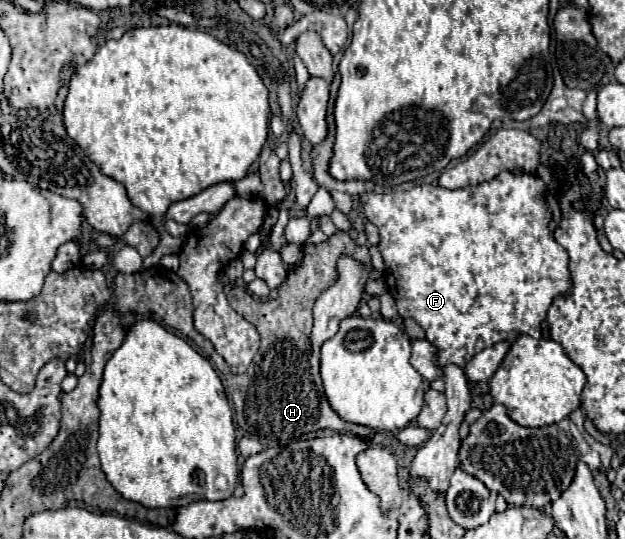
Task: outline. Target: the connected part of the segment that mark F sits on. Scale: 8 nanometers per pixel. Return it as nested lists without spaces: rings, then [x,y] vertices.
[[[501,171],[497,177],[493,177],[491,181],[473,185],[473,187],[463,187],[463,189],[445,189],[439,185],[429,185],[429,183],[421,183],[415,185],[407,191],[393,191],[393,193],[375,193],[375,191],[365,191],[361,195],[361,203],[363,203],[363,211],[365,217],[379,229],[379,251],[383,255],[385,261],[385,283],[387,283],[387,291],[395,297],[397,301],[397,311],[399,315],[411,317],[415,319],[427,333],[427,341],[431,341],[441,353],[437,355],[437,363],[441,367],[455,363],[465,367],[465,363],[479,353],[485,347],[491,347],[499,341],[513,341],[519,333],[531,335],[531,337],[541,337],[541,323],[547,317],[547,309],[551,307],[555,297],[565,297],[571,295],[571,273],[569,273],[569,255],[567,251],[555,241],[553,231],[549,229],[549,223],[553,221],[553,213],[545,207],[545,193],[547,185],[543,183],[541,177],[533,175],[533,173],[513,173],[513,171]]]

